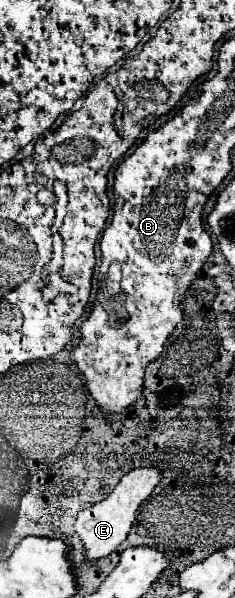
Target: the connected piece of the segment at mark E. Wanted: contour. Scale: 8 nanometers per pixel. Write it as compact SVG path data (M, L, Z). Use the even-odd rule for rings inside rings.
M158 466L134 468L118 482L118 486L112 490L112 494L106 500L98 502L92 508L86 508L78 514L74 528L80 536L80 540L84 542L86 558L92 558L92 560L104 558L120 548L120 544L126 540L126 536L136 520L136 510L140 508L142 500L146 500L152 494L152 490L156 488L156 484L160 480L162 480L162 468L158 468Z

